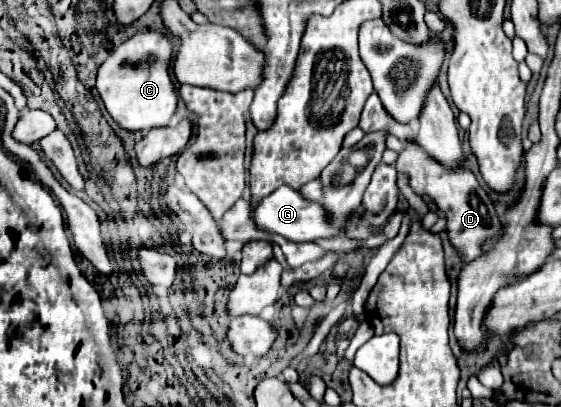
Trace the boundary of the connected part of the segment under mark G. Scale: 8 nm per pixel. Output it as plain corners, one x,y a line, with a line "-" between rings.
280,187
268,197
264,197
256,207
254,207
254,223
258,229
276,233
286,237
288,241
312,241
318,237
330,237
330,235
340,235
346,229
332,229
324,215
324,207
320,203
308,203
302,199
298,191
292,187

